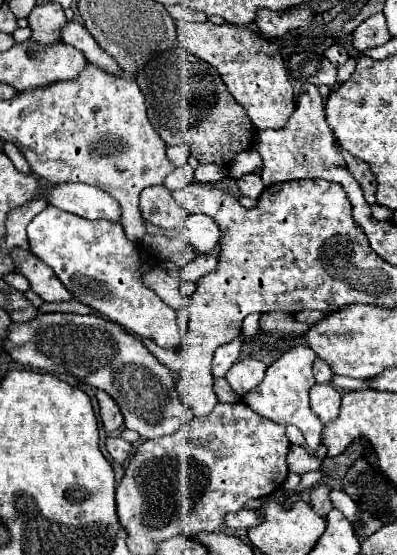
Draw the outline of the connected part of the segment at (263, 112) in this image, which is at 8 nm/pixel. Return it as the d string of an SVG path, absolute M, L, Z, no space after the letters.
M176 20L178 26L178 46L192 52L200 60L214 66L230 94L238 104L244 106L256 130L284 128L294 108L294 90L288 78L286 66L278 48L262 40L252 28L234 26L234 24L212 24L212 22L186 22Z

